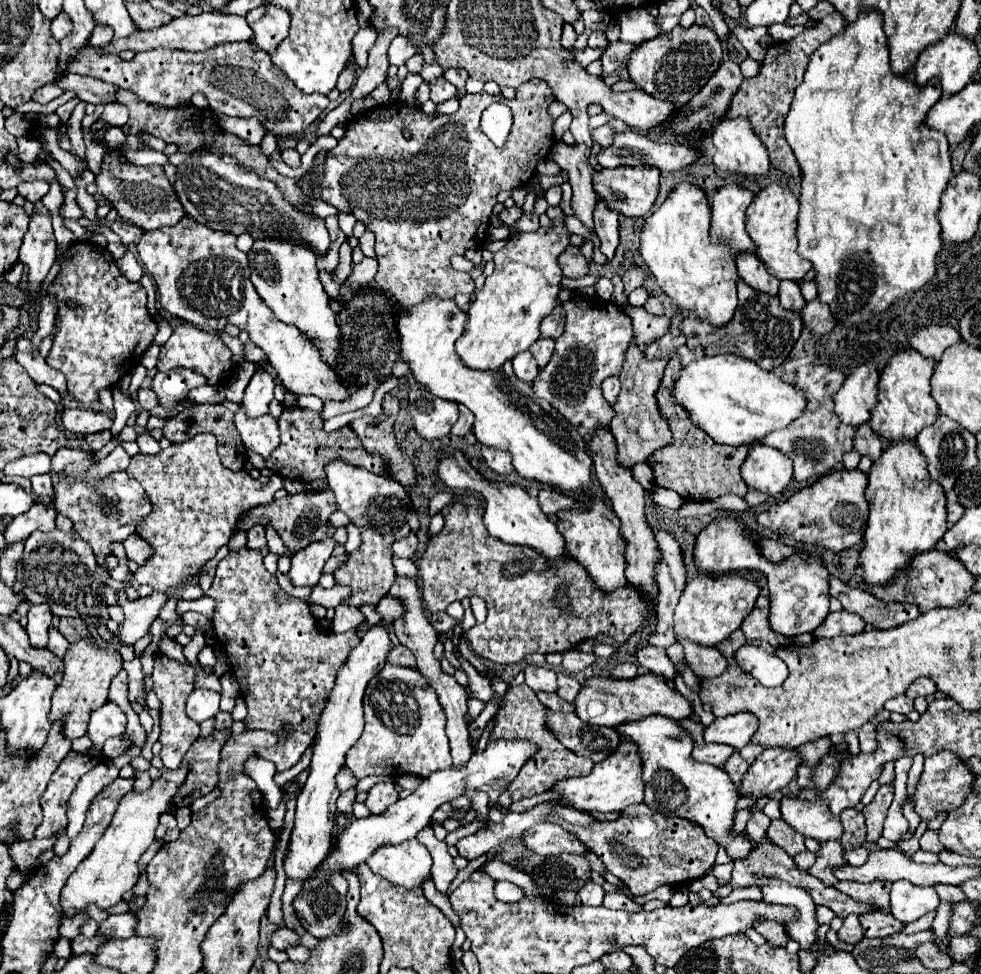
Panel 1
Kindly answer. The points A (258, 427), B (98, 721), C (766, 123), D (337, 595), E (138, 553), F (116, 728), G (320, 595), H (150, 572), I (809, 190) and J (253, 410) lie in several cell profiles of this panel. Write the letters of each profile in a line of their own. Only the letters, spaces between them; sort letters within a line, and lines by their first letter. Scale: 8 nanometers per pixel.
A
B F
C
D G
E
H
I
J

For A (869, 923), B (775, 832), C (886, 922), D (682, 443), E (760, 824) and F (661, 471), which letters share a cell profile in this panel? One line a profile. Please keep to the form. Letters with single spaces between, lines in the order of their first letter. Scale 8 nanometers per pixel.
A C
B
D F
E

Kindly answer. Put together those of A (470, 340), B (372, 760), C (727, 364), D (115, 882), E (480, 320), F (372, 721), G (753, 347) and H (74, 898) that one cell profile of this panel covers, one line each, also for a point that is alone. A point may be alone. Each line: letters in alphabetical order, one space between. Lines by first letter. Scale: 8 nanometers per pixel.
A E
B F
C
D H
G

